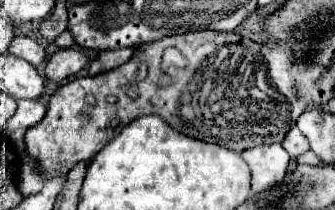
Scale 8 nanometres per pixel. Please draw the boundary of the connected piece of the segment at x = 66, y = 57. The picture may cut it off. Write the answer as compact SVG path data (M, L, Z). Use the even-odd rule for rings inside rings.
M58 50L46 66L46 76L52 82L62 82L66 76L72 76L76 72L80 72L84 66L88 64L88 56L82 50Z

